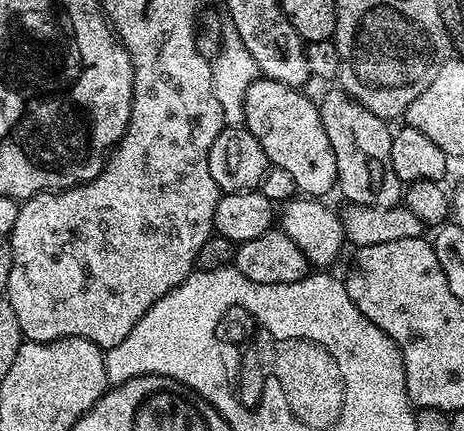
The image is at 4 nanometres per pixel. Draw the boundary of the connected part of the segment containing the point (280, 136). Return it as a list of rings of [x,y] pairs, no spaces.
[[[259,76],[248,87],[248,95],[244,95],[244,127],[256,135],[256,143],[264,147],[264,155],[271,165],[280,167],[296,179],[298,193],[315,199],[325,198],[325,193],[338,183],[336,155],[332,155],[332,143],[328,143],[328,134],[324,132],[324,123],[320,123],[320,111],[317,104],[305,97],[302,89],[293,89],[284,83],[276,83],[272,79]]]

